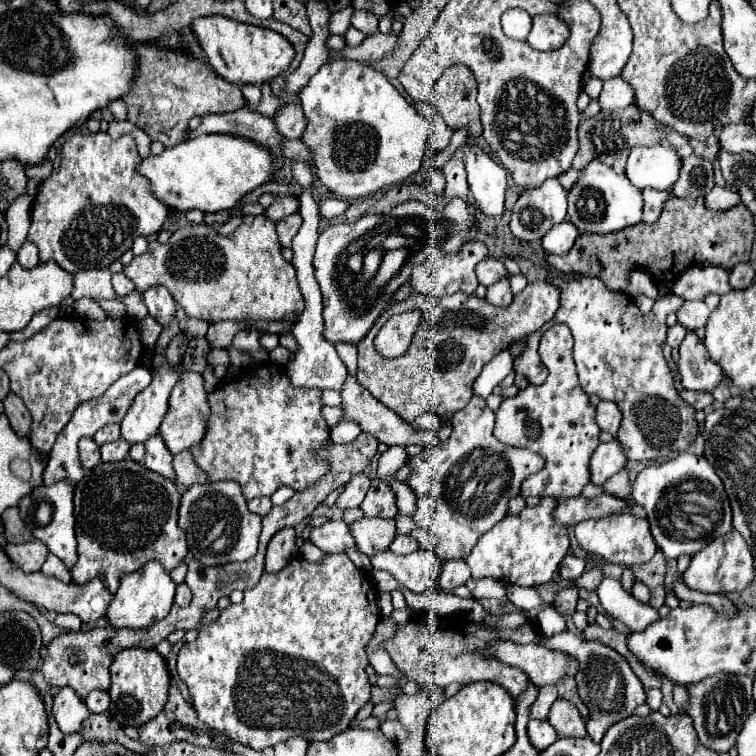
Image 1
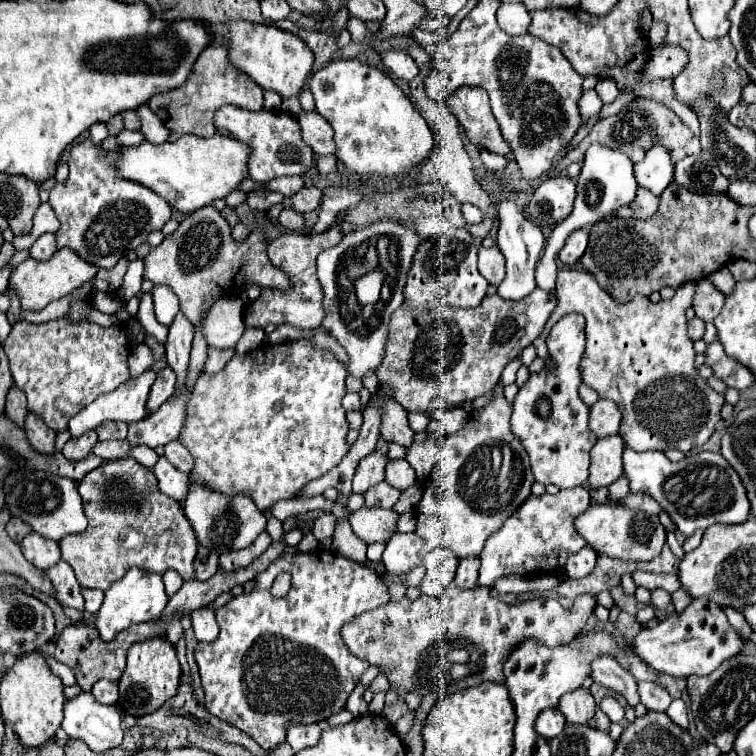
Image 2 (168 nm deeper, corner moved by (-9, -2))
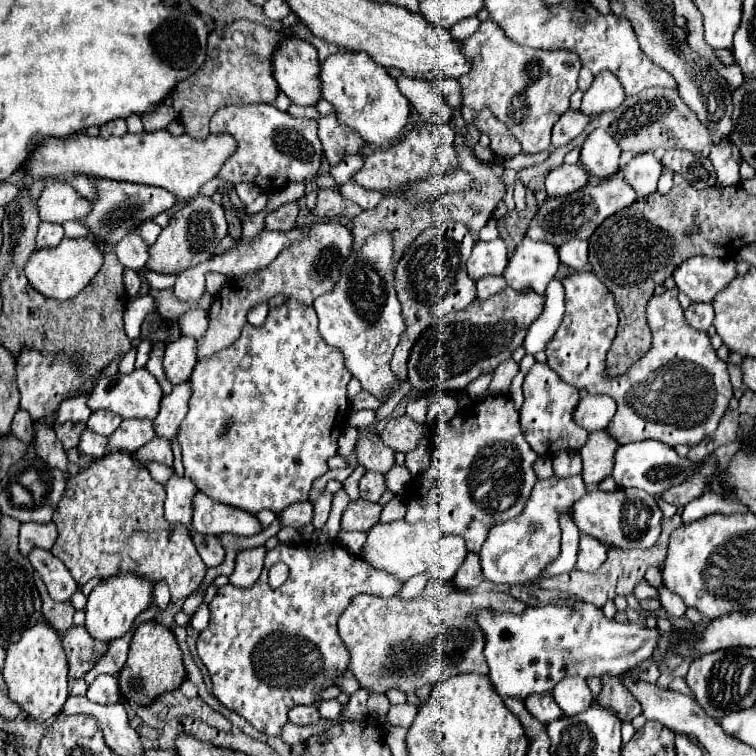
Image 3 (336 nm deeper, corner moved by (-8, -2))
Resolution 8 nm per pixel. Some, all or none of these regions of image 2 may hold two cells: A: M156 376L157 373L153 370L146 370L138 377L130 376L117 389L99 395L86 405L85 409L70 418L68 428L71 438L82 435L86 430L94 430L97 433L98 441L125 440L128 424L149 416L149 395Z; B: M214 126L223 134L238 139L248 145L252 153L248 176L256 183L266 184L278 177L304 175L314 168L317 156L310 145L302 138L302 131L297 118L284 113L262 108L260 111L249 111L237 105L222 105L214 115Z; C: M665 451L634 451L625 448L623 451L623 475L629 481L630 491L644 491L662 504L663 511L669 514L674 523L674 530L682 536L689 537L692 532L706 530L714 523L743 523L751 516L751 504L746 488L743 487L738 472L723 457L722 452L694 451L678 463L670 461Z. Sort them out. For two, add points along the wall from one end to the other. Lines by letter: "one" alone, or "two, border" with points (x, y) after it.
A: two, border (127, 424), (122, 421), (108, 419), (92, 429)
B: one
C: one

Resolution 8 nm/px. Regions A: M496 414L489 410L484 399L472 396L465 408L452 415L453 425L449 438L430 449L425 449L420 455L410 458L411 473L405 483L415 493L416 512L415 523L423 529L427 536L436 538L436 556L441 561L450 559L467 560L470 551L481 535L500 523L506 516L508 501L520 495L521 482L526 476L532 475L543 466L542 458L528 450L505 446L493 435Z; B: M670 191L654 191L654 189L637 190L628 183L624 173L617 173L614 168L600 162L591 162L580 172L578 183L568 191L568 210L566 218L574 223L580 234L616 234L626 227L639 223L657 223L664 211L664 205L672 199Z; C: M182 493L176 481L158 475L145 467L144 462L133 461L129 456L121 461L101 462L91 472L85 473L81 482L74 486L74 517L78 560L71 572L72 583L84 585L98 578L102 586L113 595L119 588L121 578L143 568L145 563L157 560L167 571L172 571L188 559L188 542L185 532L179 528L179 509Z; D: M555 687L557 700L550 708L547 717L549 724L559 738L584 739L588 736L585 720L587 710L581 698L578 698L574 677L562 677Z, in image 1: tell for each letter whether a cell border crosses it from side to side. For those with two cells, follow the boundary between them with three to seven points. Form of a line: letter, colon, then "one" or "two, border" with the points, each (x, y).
A: one
B: two, border (642, 192), (643, 207), (644, 221)
C: one
D: two, border (557, 700), (564, 699), (568, 701), (584, 717)

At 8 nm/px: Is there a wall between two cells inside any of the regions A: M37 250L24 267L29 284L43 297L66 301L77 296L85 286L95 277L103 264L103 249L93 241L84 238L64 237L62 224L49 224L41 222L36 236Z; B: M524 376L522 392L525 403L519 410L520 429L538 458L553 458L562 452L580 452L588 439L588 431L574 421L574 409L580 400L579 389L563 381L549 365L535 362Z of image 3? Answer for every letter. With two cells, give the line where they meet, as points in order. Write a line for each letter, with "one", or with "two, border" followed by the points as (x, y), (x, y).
A: two, border (64, 237), (55, 246), (39, 248), (37, 250)
B: one

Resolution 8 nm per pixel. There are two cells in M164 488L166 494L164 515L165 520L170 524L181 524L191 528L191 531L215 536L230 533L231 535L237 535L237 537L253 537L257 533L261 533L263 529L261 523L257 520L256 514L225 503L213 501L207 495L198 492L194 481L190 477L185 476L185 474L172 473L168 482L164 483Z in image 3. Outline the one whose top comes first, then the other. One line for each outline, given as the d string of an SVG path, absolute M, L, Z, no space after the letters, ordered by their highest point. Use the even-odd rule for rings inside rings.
M176 472L169 476L164 483L166 499L164 515L168 523L181 524L188 528L192 526L192 501L198 493L197 486L190 477L178 475Z
M200 492L194 495L191 531L215 536L230 533L237 537L253 537L262 529L256 514L213 501Z

